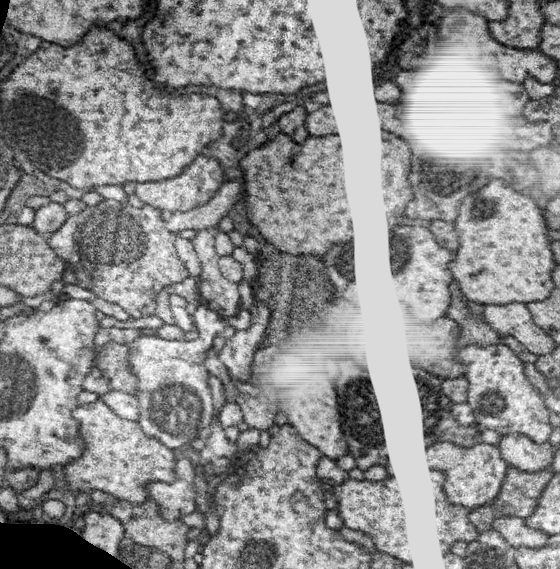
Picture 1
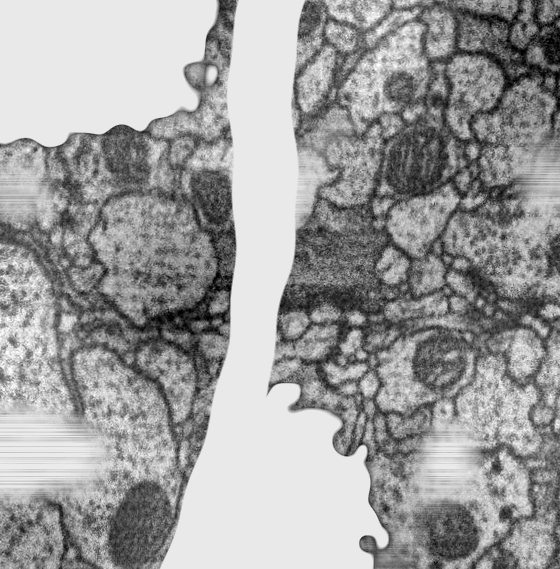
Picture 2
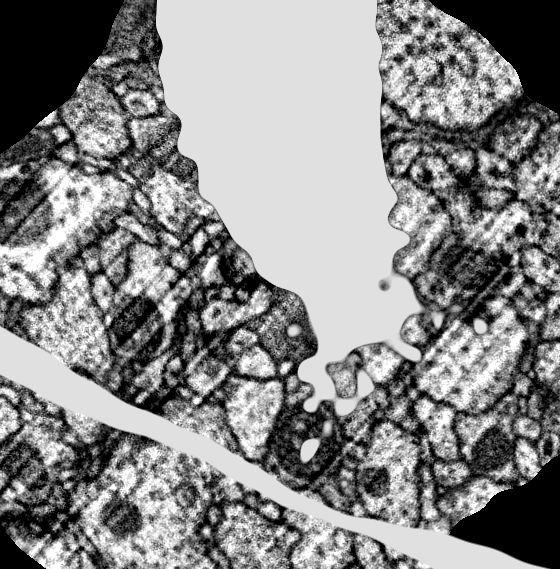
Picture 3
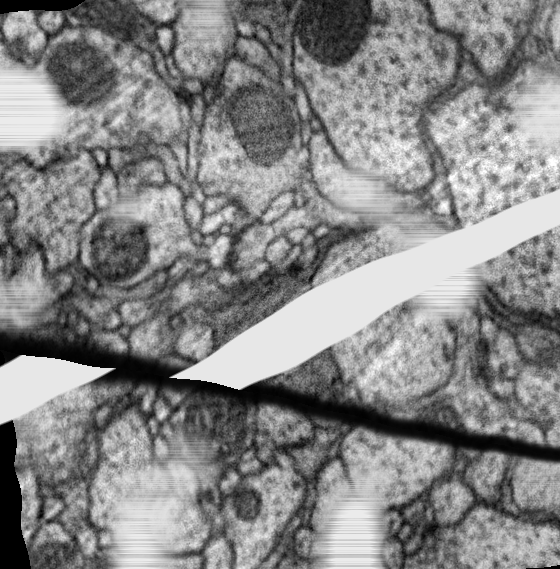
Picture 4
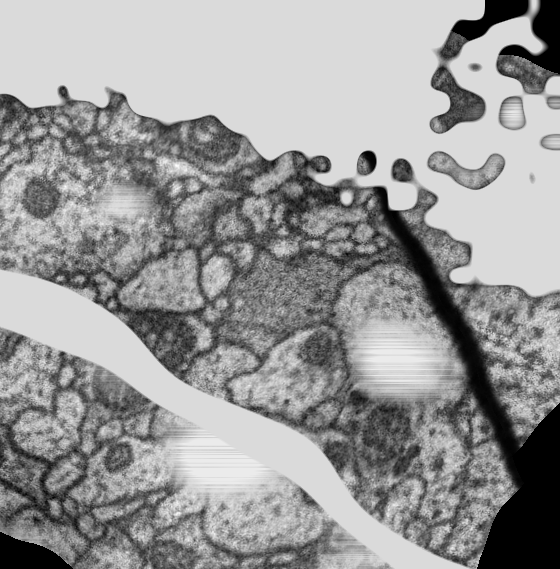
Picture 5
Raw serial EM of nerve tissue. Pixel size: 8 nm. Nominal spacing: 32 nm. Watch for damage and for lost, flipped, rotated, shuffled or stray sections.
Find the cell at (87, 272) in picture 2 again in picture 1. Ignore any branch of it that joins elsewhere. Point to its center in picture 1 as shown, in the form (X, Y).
(291, 125)

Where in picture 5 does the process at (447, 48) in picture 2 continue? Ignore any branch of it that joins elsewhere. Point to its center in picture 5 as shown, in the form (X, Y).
(67, 470)

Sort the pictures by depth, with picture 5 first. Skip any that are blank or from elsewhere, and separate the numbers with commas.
5, 3, 1, 4, 2

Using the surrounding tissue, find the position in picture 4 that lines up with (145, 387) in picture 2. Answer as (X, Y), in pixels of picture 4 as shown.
(360, 160)

